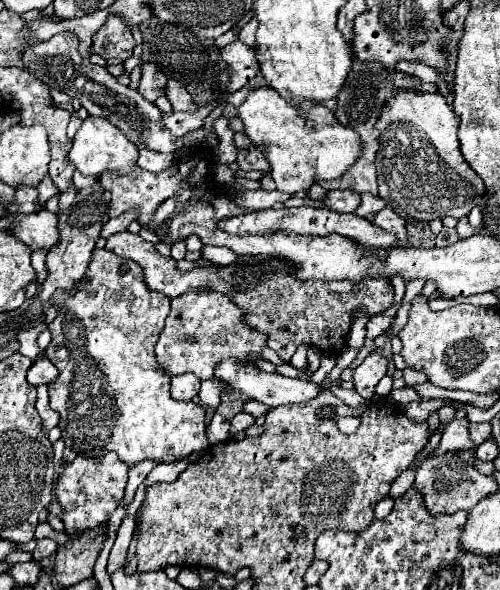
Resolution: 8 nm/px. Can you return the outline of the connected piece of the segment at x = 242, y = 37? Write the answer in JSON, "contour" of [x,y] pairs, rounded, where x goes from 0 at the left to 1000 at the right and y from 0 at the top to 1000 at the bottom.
{"contour":[[[500,34],[500,37],[496,37],[496,41],[492,41],[484,51],[480,51],[480,58],[476,58],[476,68],[508,81],[508,58],[512,58],[512,47],[516,47],[512,34]]]}

